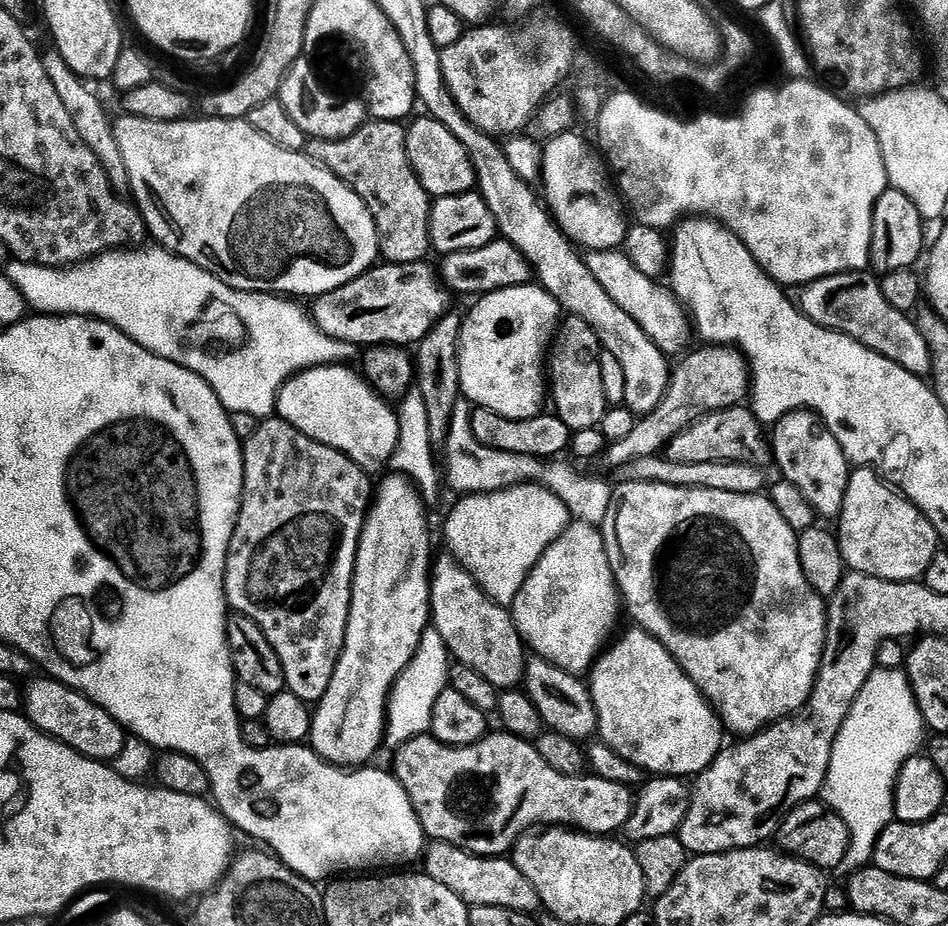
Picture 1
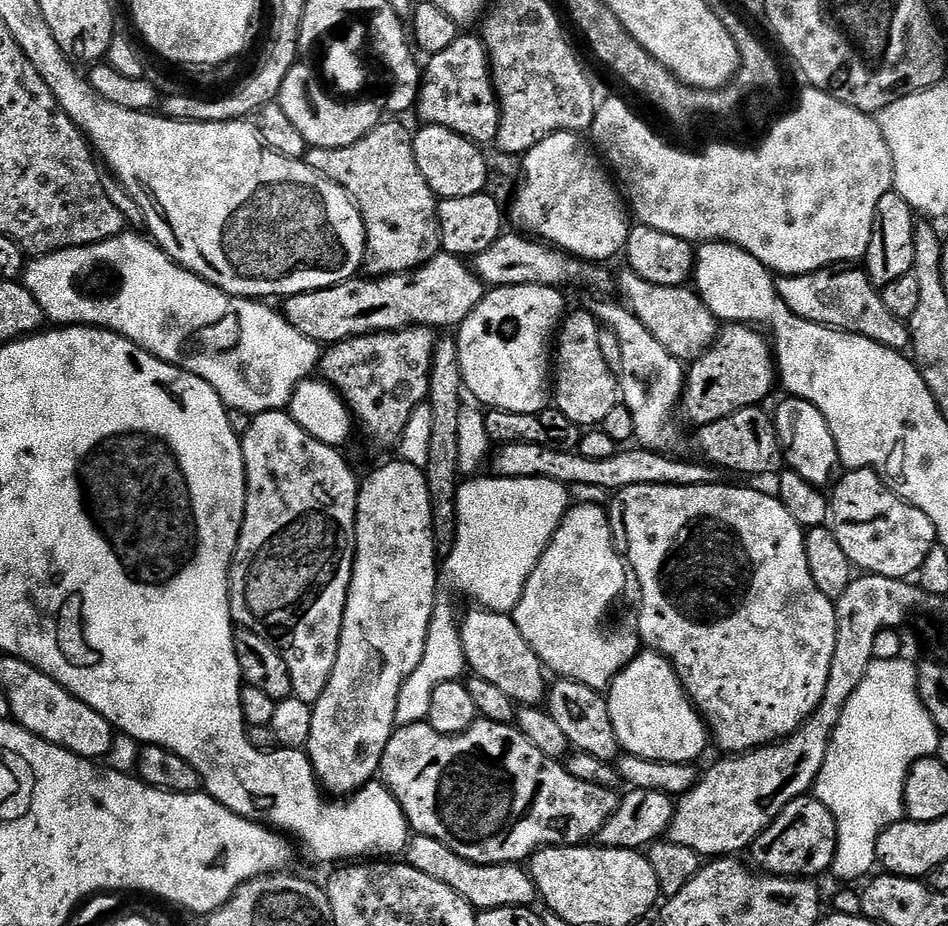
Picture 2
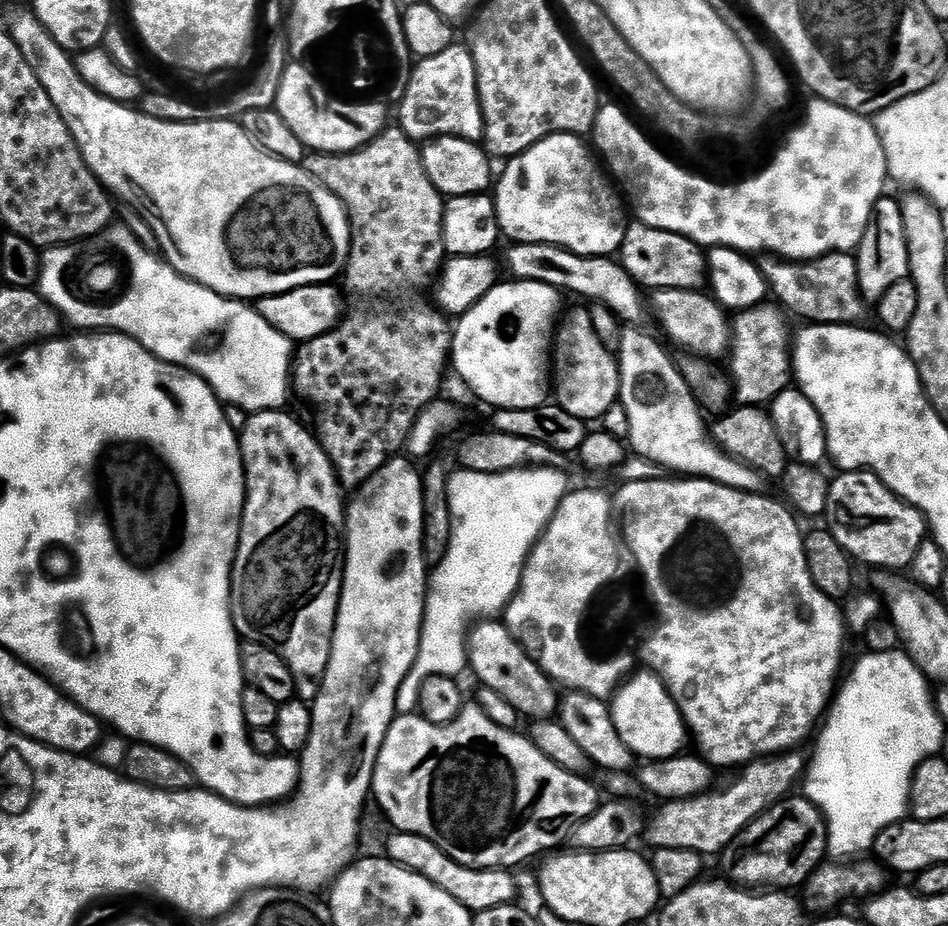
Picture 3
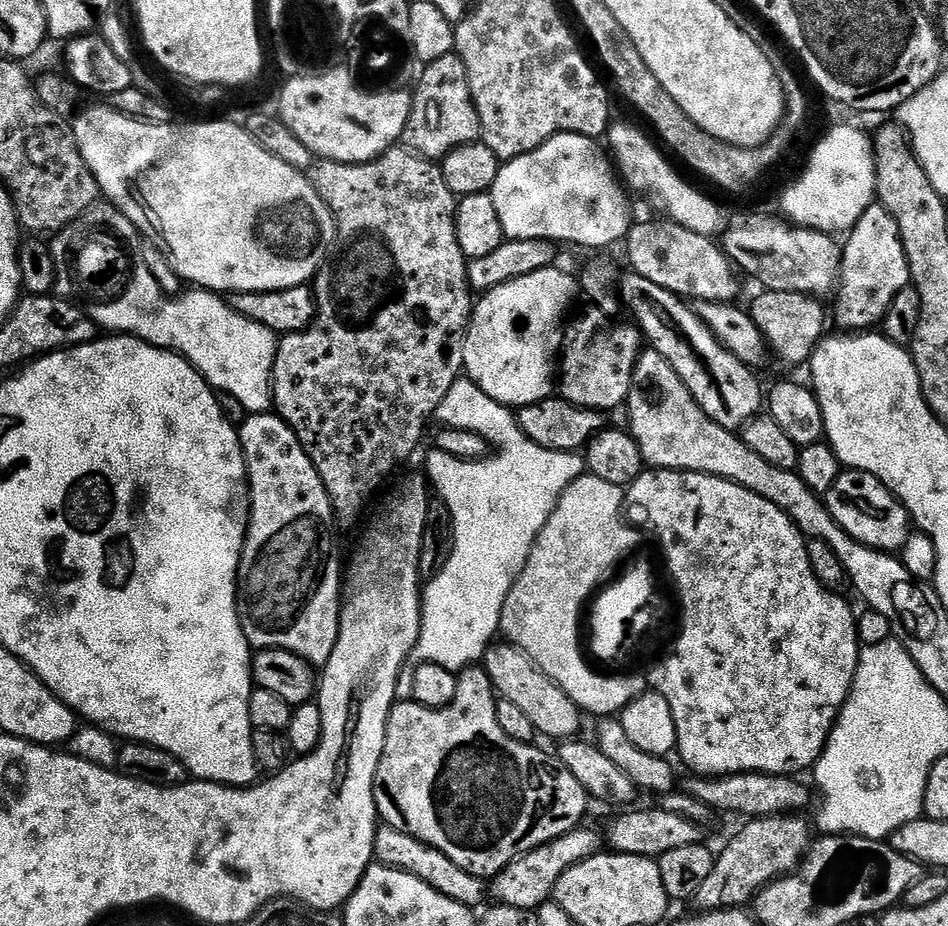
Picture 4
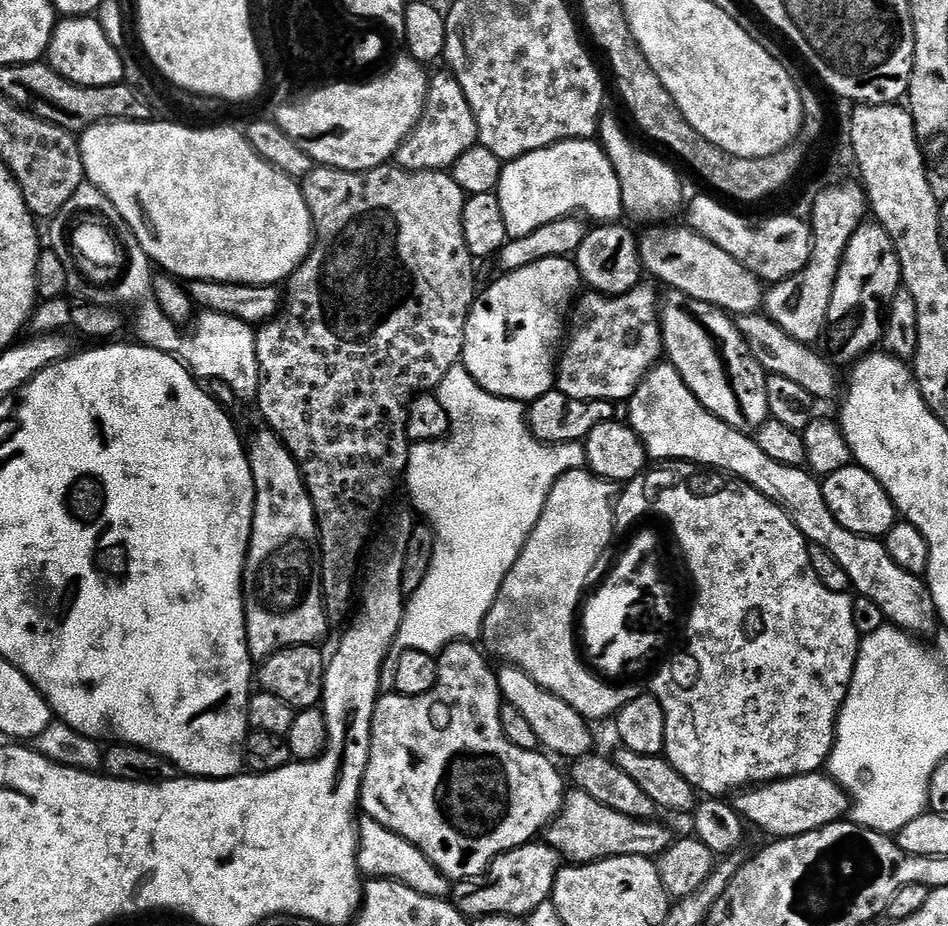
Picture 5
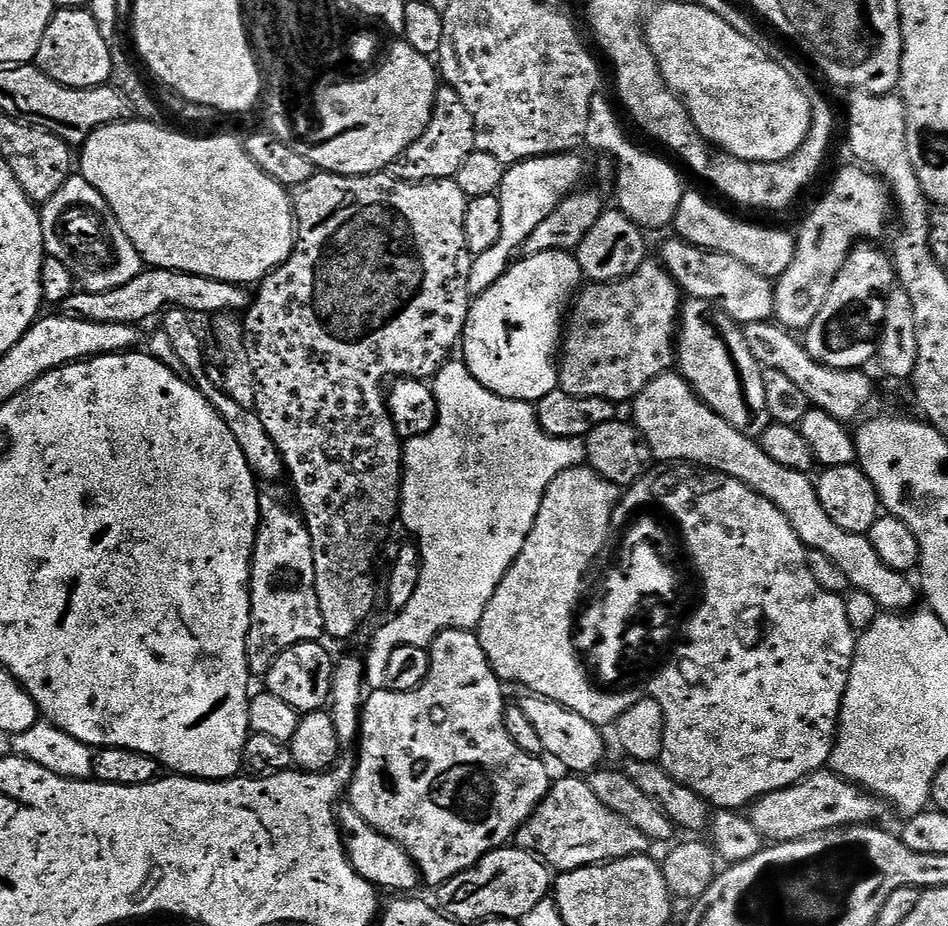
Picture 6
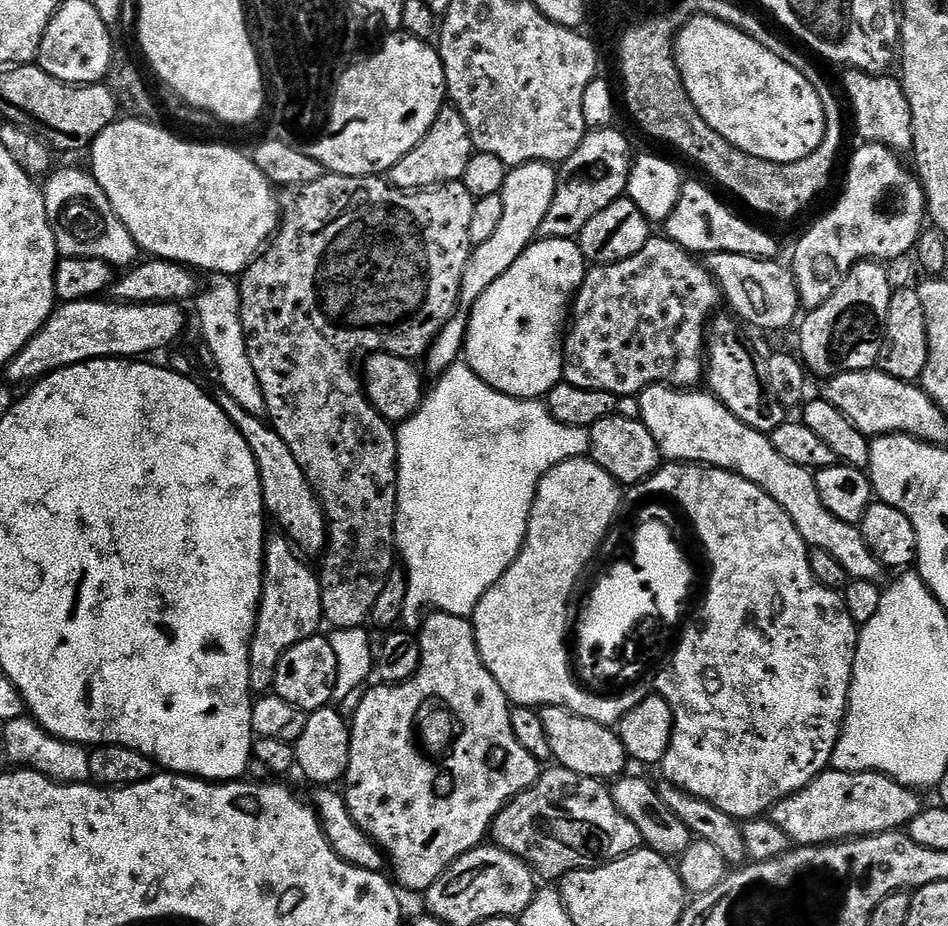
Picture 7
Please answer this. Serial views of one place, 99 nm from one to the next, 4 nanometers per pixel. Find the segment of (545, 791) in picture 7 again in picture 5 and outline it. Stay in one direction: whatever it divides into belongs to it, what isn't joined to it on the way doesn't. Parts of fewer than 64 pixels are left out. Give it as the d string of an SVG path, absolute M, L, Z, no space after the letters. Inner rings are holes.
M579 790L567 793L564 807L555 820L546 829L546 842L556 852L559 852L565 861L577 864L593 864L596 860L609 860L615 856L647 856L659 857L674 843L674 835L664 824L656 824L652 820L635 820L626 814L618 814L618 810L610 810L610 806L602 806L602 802L594 802L590 794Z

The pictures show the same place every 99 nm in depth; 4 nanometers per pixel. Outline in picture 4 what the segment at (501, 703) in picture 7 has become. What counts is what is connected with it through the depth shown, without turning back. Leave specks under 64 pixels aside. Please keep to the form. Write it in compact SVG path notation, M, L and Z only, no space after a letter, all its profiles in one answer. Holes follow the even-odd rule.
M469 666L459 673L456 681L456 693L454 700L444 708L427 708L415 702L397 702L392 706L392 712L388 716L388 729L386 730L386 742L382 750L382 758L378 762L378 770L374 778L374 802L379 819L385 825L394 830L402 830L402 834L410 834L422 842L426 842L432 848L442 850L454 866L462 866L470 874L481 878L491 878L496 873L501 872L512 860L532 852L536 848L549 844L560 836L566 835L567 832L573 832L581 827L584 815L588 812L590 797L587 790L570 774L570 770L557 766L544 752L539 752L536 746L532 744L523 744L514 742L514 738L506 738L506 730L498 726L496 717L497 693L492 686L492 680L488 673L480 666Z

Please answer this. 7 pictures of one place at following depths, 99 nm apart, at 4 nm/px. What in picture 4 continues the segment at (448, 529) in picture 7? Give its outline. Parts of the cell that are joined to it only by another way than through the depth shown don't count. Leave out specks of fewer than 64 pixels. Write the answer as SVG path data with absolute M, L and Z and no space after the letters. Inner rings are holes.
M461 378L454 382L454 386L450 386L450 390L446 394L446 398L442 398L442 402L438 406L435 414L437 421L441 425L450 428L461 428L467 432L476 432L479 436L484 437L489 445L494 449L491 454L485 455L478 460L459 460L457 456L451 456L439 450L432 450L428 456L428 472L426 471L426 479L436 492L439 499L448 508L448 513L452 516L452 542L448 553L448 560L444 564L444 569L437 574L433 580L427 581L422 588L422 599L420 602L420 633L418 640L412 648L411 659L422 664L437 664L446 670L459 673L461 670L475 665L477 662L483 661L490 645L497 639L500 632L500 615L502 614L502 606L506 602L506 598L510 594L510 590L514 586L514 582L520 577L520 571L524 568L525 562L528 560L529 554L536 541L536 535L542 530L542 526L546 526L546 522L550 518L550 514L554 510L554 506L560 500L560 495L567 490L570 482L574 482L579 476L585 475L586 460L579 451L574 452L555 452L554 450L546 450L542 446L538 446L538 442L534 442L530 438L526 438L526 434L520 429L520 422L517 413L509 408L506 404L499 404L494 398L490 398L481 390L473 380Z

